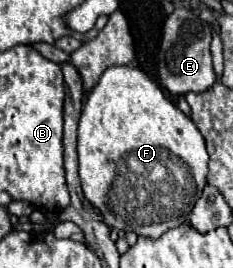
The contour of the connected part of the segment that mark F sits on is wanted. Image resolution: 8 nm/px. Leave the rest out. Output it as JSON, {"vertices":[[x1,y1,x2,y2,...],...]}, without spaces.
{"vertices":[[109,67,81,113,79,121,79,177,83,197,99,209,105,225,119,231,133,231,157,239,167,229,179,227,191,215,207,183,207,149,205,139,195,123,183,115,161,91,161,87,139,67]]}

